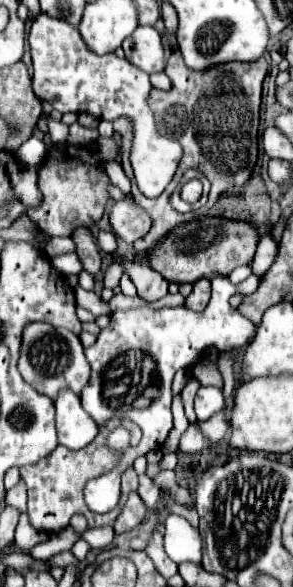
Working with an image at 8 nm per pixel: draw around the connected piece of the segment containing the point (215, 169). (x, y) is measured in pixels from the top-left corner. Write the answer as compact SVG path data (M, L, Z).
M179 51L171 53L165 67L165 73L171 79L171 89L169 91L153 89L147 103L153 111L155 123L163 123L163 135L173 137L183 145L183 159L179 163L179 169L173 181L157 199L145 199L145 195L139 195L139 189L135 185L133 169L129 163L129 151L133 141L131 119L119 117L113 121L115 131L121 137L121 165L125 175L133 183L133 197L153 219L151 231L143 239L133 243L137 253L141 255L149 253L157 241L167 237L169 231L173 231L177 225L189 219L187 215L177 213L169 201L173 189L177 187L177 183L181 181L187 169L199 169L209 179L211 191L209 191L207 209L215 205L215 201L221 197L223 191L227 191L229 187L243 187L249 181L253 167L257 163L257 151L259 151L259 143L257 143L259 105L261 105L261 85L267 75L267 69L269 65L261 57L251 63L225 63L219 67L211 67L207 71L193 71L183 63L183 57Z

